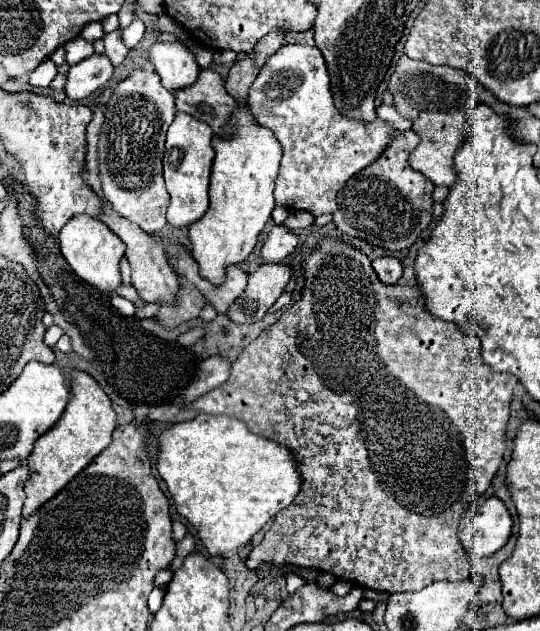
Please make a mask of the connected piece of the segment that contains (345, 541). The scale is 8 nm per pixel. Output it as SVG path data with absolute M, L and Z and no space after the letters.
M323 239L319 241L317 251L307 255L305 259L305 289L301 299L295 301L275 325L265 329L249 347L243 349L243 353L237 357L237 361L231 367L229 379L221 387L209 391L207 395L195 399L189 405L155 405L155 407L133 405L133 415L137 421L151 419L155 423L159 421L177 423L177 421L193 419L199 413L223 413L245 421L253 433L285 445L295 455L295 463L299 463L299 473L303 475L303 487L295 497L295 503L279 511L279 515L273 519L271 529L265 533L263 541L251 549L245 561L247 569L255 571L263 563L271 563L275 567L297 565L297 567L331 573L335 575L335 579L349 581L363 589L377 589L387 593L419 591L421 587L433 581L441 581L441 579L461 581L467 579L467 575L471 575L469 555L463 551L463 545L457 539L459 519L461 513L467 509L467 505L471 505L473 499L479 497L479 491L475 489L487 489L491 485L491 479L505 455L507 423L511 417L511 397L519 379L515 375L495 373L487 365L485 371L477 371L479 365L483 365L481 343L475 339L475 335L463 335L463 331L459 331L455 323L435 319L427 311L425 295L417 285L413 287L401 283L385 285L375 275L371 261L367 259L365 253L353 249L347 243L335 239Z

